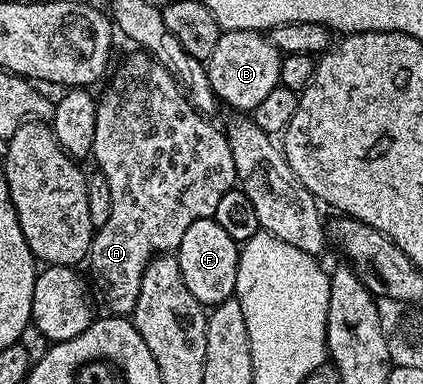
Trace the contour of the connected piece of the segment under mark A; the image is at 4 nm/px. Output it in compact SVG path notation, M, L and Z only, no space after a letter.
M172 74L168 76L168 89L160 89L160 97L168 97L168 105L144 101L140 113L136 113L136 121L124 117L124 113L116 113L120 105L97 102L101 109L108 109L108 117L95 115L92 157L97 170L108 181L112 209L106 225L93 234L86 259L100 295L109 307L107 310L117 316L131 314L137 305L142 275L152 258L179 250L182 236L190 224L202 218L213 218L222 195L237 182L234 157L225 132L188 103Z

